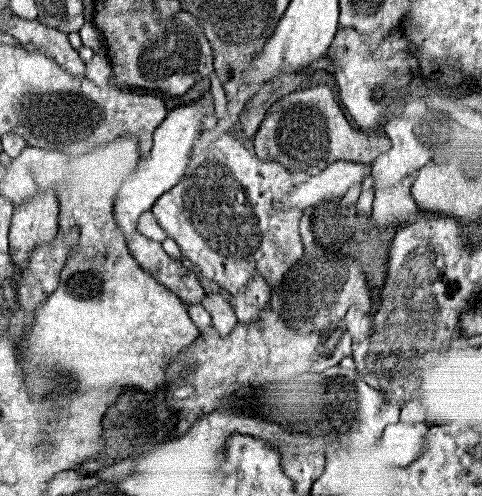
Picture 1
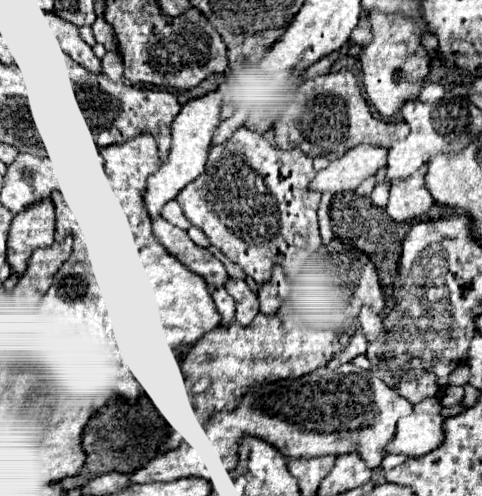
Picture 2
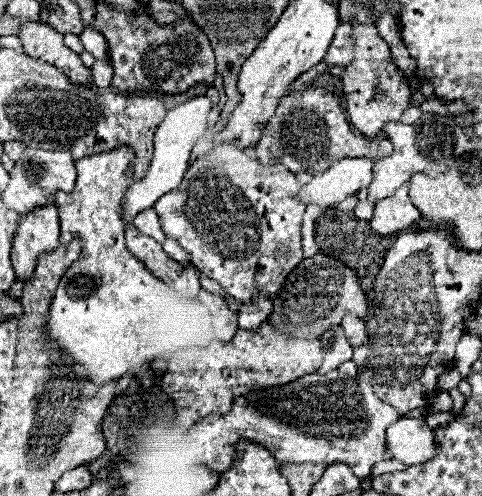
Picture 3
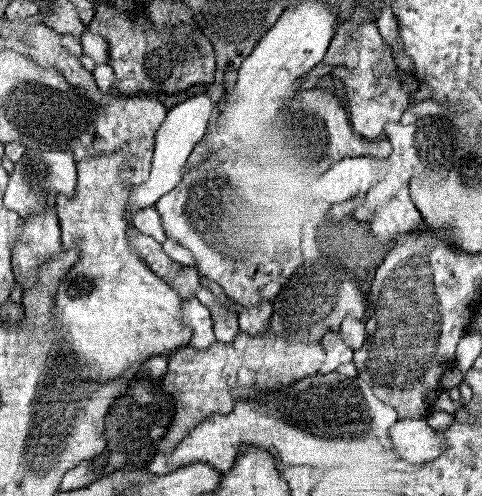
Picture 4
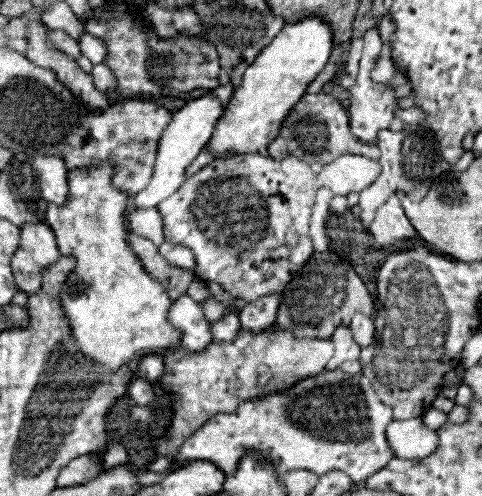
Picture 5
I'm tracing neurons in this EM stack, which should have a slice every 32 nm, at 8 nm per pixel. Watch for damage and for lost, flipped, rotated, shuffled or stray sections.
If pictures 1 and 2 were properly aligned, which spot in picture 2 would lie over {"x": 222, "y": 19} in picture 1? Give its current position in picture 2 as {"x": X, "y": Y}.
{"x": 236, "y": 12}

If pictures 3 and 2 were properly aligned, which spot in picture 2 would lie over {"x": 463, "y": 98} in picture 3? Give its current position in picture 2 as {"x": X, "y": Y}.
{"x": 481, "y": 79}

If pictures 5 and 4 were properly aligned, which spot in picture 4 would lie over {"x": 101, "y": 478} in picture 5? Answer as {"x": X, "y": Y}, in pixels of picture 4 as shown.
{"x": 104, "y": 480}

